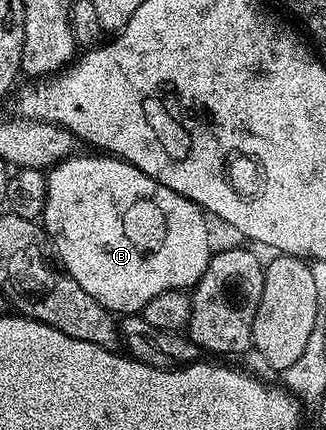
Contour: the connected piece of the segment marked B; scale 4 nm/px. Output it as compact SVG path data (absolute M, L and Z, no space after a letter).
M80 154L69 156L66 160L61 160L48 169L45 177L47 182L47 202L45 203L43 227L53 242L53 248L57 252L57 259L71 274L71 278L75 278L75 282L79 282L79 286L83 286L83 290L87 290L87 294L91 294L91 298L95 298L95 302L99 302L107 311L114 314L140 313L141 308L147 306L147 302L151 302L151 298L155 298L155 294L163 294L163 290L179 290L180 288L192 290L196 288L199 278L203 278L203 274L207 270L211 255L208 224L210 221L203 209L187 198L175 194L175 190L155 182L155 178L143 174L143 170L139 170L126 160L119 160L116 156L108 154L93 155L97 156L80 156Z

